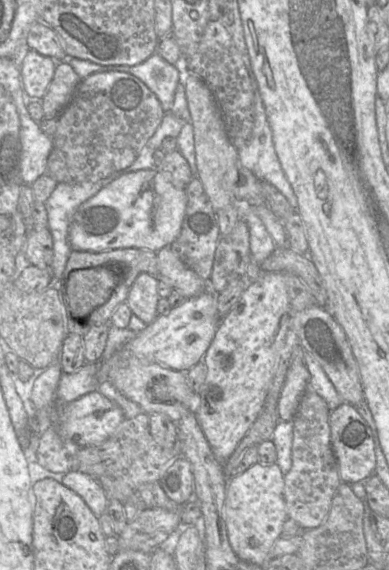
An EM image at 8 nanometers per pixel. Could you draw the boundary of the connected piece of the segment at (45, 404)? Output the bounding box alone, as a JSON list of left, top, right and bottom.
[31,358,124,447]

